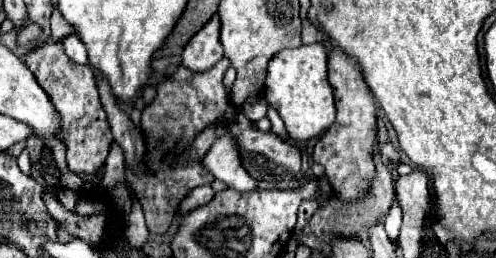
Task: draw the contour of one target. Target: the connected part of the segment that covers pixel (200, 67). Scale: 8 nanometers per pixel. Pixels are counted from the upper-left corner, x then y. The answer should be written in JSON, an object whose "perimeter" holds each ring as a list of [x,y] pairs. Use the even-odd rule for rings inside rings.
{"perimeter":[[[213,16],[185,46],[181,54],[181,64],[185,68],[191,68],[193,72],[207,72],[211,70],[221,58],[223,48],[219,42],[219,18]]]}

